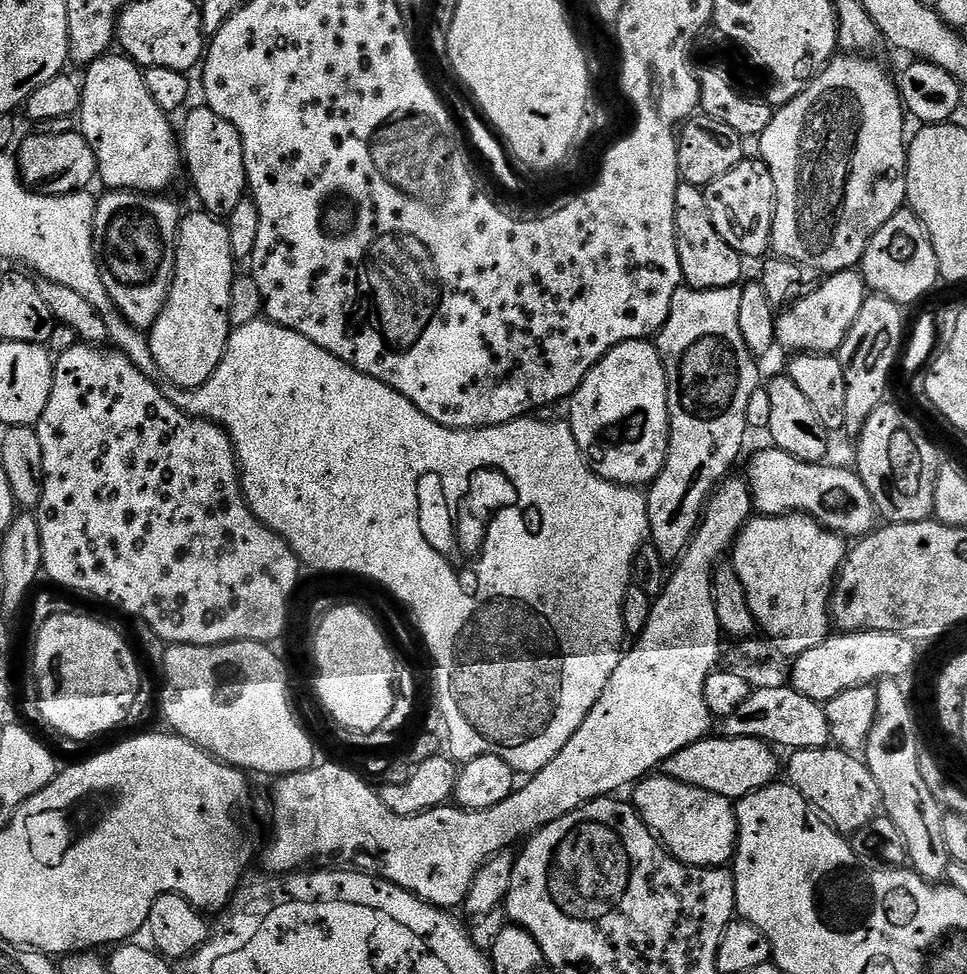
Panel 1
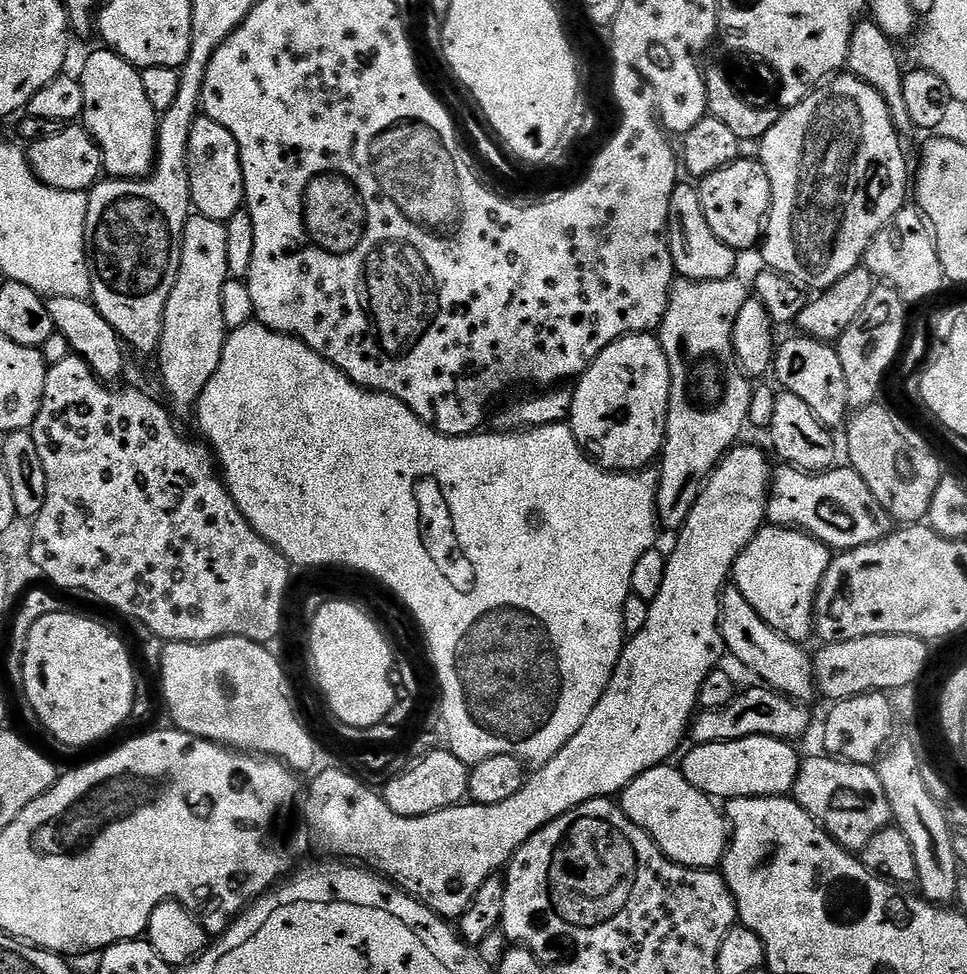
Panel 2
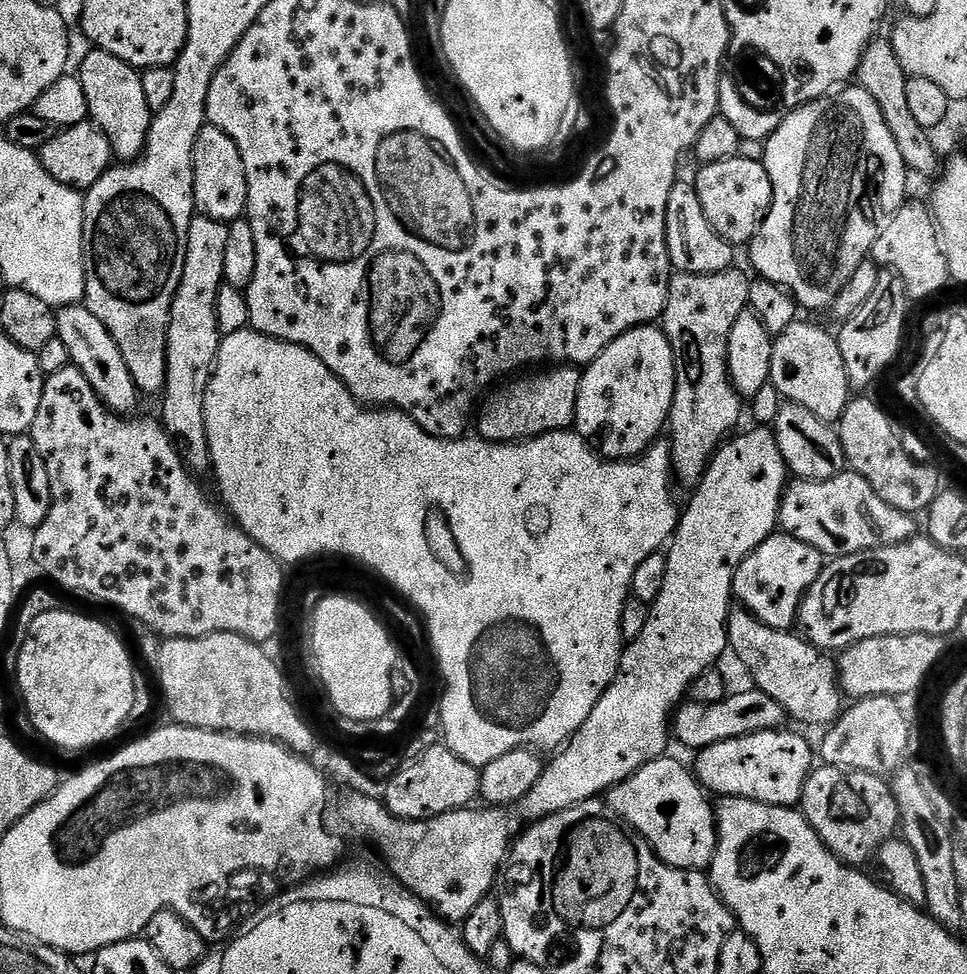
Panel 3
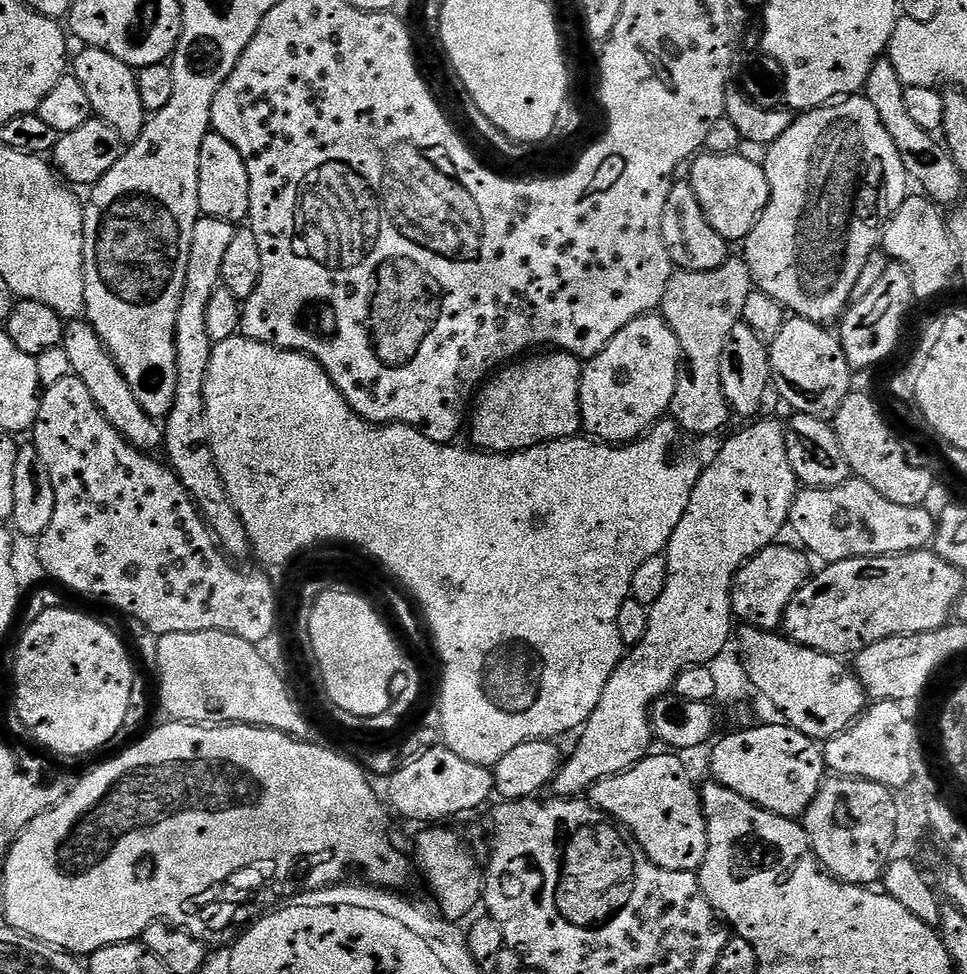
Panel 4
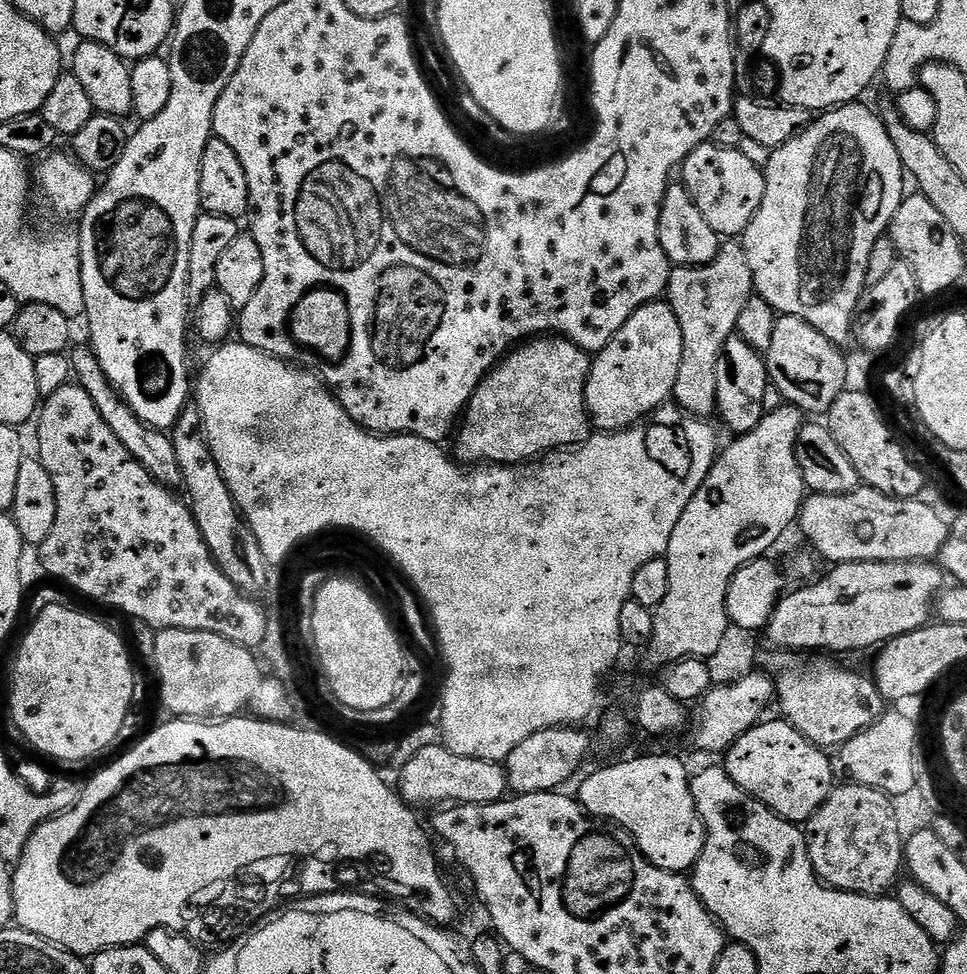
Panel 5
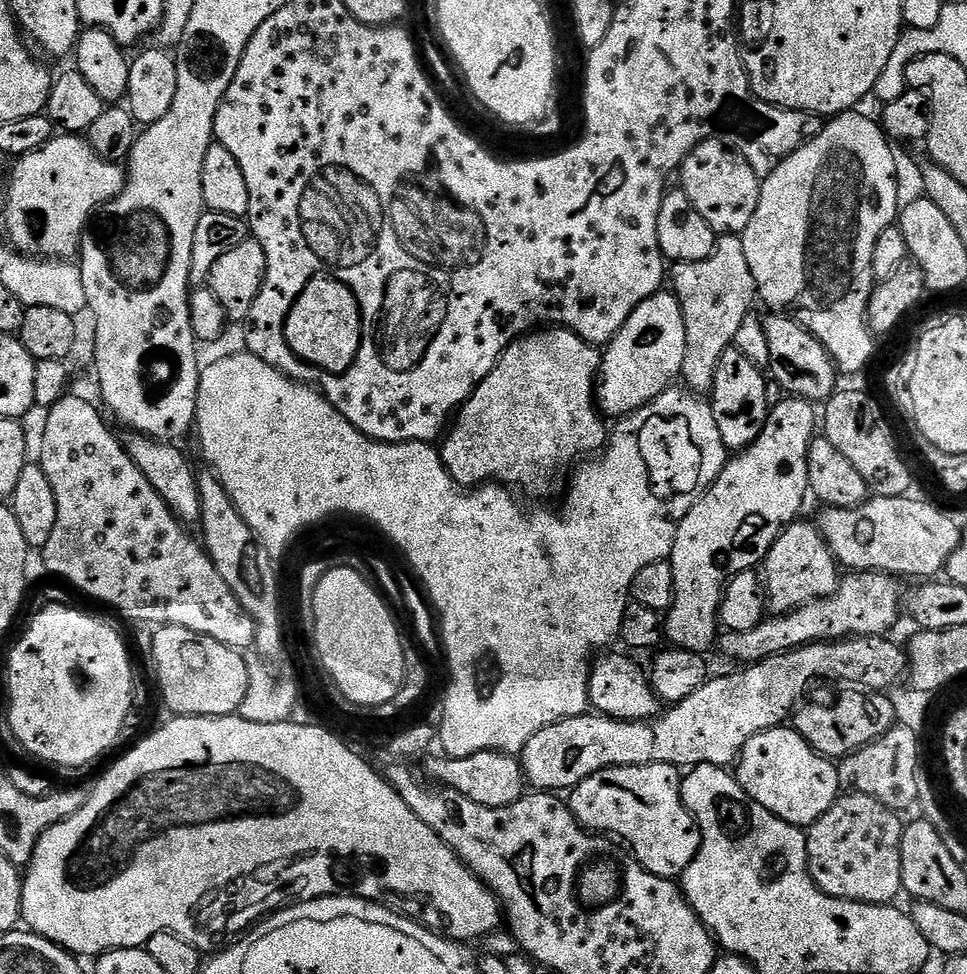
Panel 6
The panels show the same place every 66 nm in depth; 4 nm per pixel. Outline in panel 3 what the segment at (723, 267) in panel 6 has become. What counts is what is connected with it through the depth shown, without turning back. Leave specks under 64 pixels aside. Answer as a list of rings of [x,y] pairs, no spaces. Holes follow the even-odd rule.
[[[729,270],[718,274],[676,272],[668,282],[668,301],[664,307],[662,327],[672,344],[672,353],[676,359],[676,385],[670,417],[672,470],[679,483],[681,480],[689,486],[700,483],[701,476],[708,469],[708,461],[716,455],[722,441],[740,420],[742,398],[736,393],[736,387],[732,385],[728,373],[728,339],[730,329],[734,327],[734,318],[738,318],[738,314],[742,314],[748,308],[750,280],[736,271]]]

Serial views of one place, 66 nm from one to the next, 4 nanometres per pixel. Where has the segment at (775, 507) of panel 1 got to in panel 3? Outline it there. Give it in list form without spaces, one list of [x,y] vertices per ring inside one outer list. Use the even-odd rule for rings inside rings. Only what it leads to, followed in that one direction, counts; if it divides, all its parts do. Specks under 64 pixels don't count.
[[[845,470],[825,480],[793,479],[784,489],[778,528],[814,546],[824,557],[835,558],[910,540],[918,532],[916,520],[913,513],[899,512],[890,502],[882,502],[866,478]]]

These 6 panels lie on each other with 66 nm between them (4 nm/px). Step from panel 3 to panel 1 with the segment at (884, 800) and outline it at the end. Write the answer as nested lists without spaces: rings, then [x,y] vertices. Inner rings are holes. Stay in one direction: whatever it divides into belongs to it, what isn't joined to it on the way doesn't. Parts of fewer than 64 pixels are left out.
[[[811,748],[793,751],[786,760],[786,780],[793,784],[812,804],[813,808],[841,834],[855,834],[878,815],[882,808],[882,794],[874,774],[870,774],[863,759],[843,748]]]

